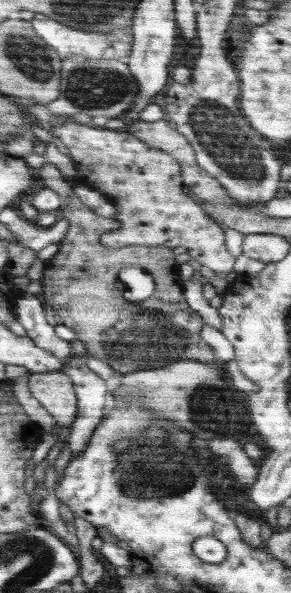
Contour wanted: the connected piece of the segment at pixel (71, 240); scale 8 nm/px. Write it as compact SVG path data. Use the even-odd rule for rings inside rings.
M74 194L69 206L61 205L61 218L67 219L69 230L61 241L59 251L45 262L43 285L40 297L53 307L56 315L63 318L63 324L75 330L77 339L83 342L88 355L107 363L121 375L138 371L139 369L120 369L127 361L139 363L143 369L159 369L169 365L169 361L195 359L209 367L218 365L213 349L201 339L204 323L201 316L187 305L183 295L183 287L179 280L180 265L177 264L175 253L167 246L127 245L119 249L111 249L101 245L100 237L115 231L115 223L111 219L100 217L81 202ZM136 266L148 272L154 280L155 289L149 298L143 301L129 301L116 288L118 274L127 267Z

